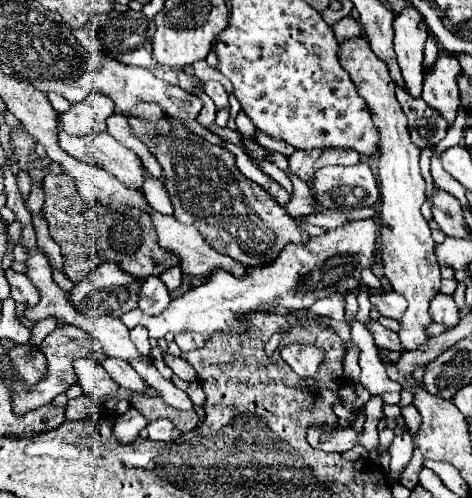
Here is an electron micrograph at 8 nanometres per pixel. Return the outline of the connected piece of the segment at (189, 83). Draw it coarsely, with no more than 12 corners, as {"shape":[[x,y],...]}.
{"shape":[[175,68],[179,86],[195,94],[195,86],[203,88],[197,78],[187,78],[181,68]]}

